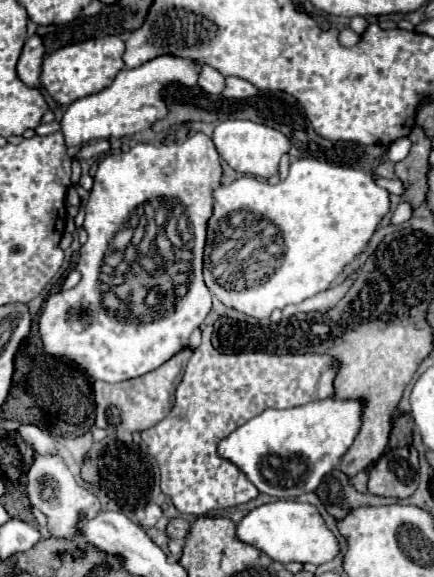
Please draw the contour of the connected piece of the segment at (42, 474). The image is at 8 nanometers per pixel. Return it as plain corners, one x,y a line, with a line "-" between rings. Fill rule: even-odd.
35,456
35,462
27,474
27,488
29,488
31,506
43,512
43,516
47,518
49,534
53,538
85,540
85,536
77,532
77,520
95,518
101,512
101,504
89,490
85,490
75,482
73,474
67,470
61,456

